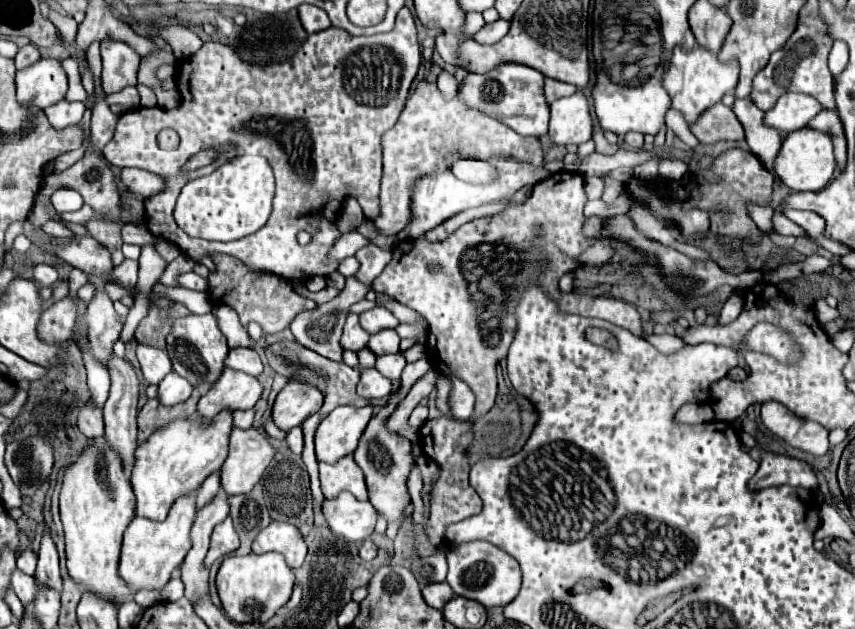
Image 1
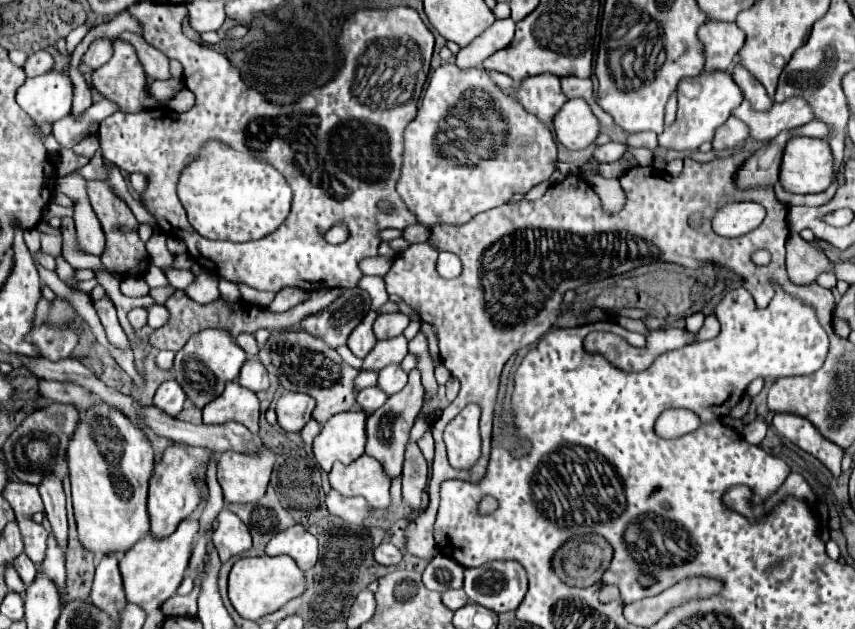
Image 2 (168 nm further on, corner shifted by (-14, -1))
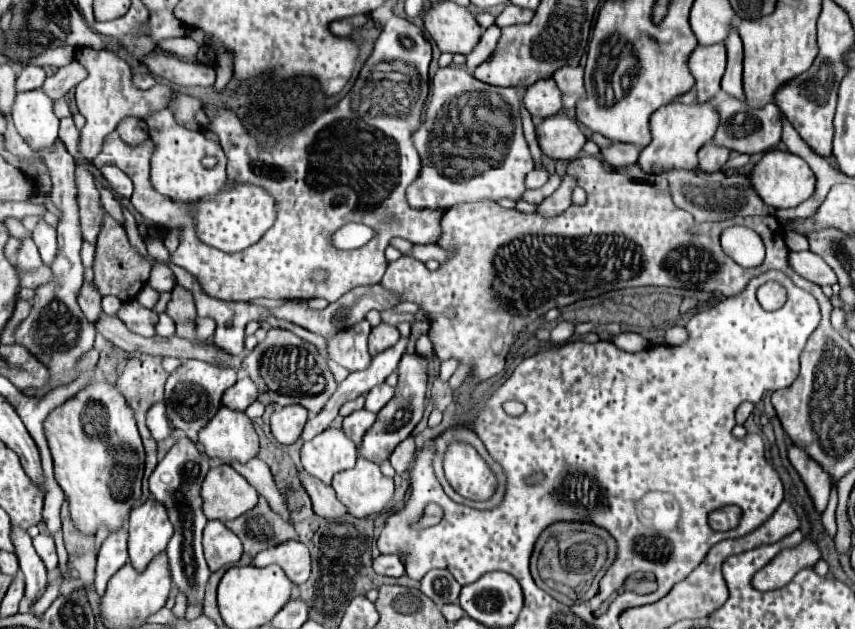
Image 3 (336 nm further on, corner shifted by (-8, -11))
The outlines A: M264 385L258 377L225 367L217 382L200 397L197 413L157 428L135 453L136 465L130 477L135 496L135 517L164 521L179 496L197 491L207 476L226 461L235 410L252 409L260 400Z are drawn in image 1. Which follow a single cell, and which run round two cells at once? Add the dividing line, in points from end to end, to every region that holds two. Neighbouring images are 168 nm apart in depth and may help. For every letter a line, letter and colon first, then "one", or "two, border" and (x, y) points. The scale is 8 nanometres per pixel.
A: two, border (234, 411), (229, 407), (224, 407), (211, 418), (196, 414)

